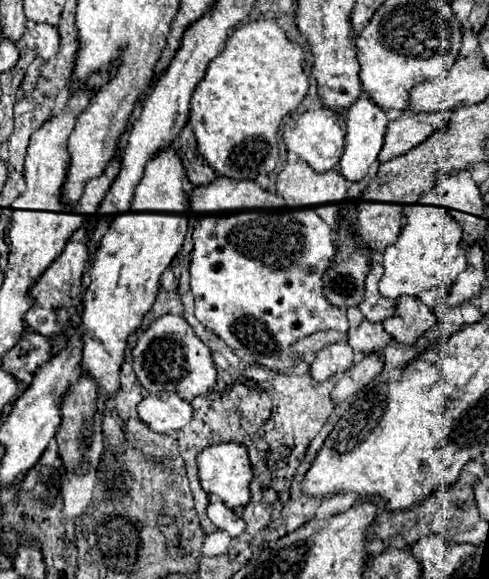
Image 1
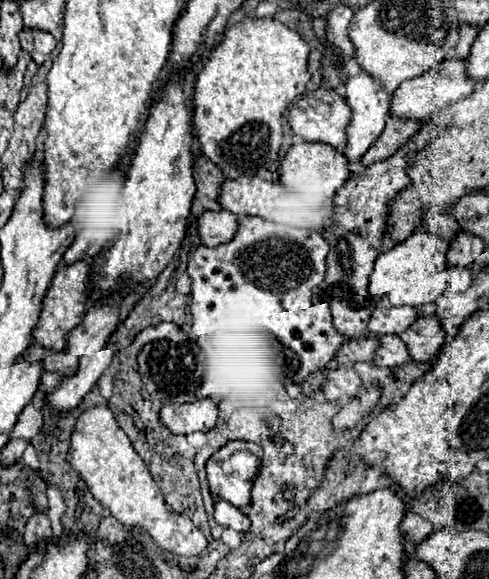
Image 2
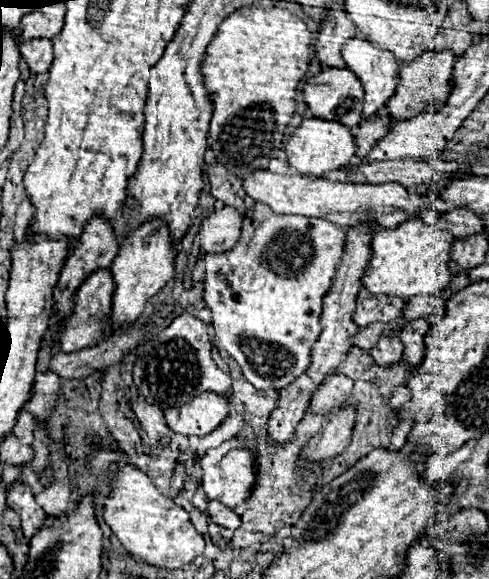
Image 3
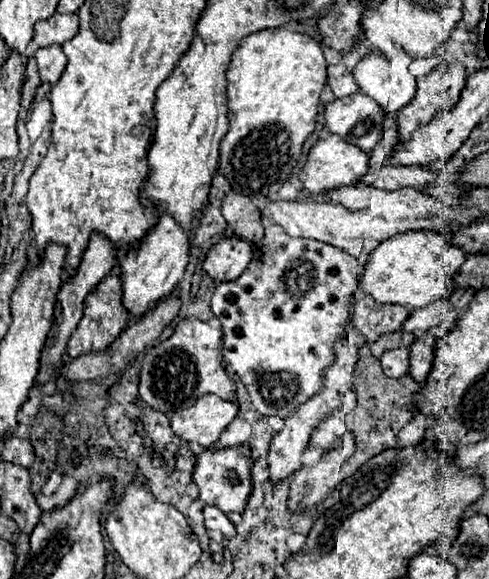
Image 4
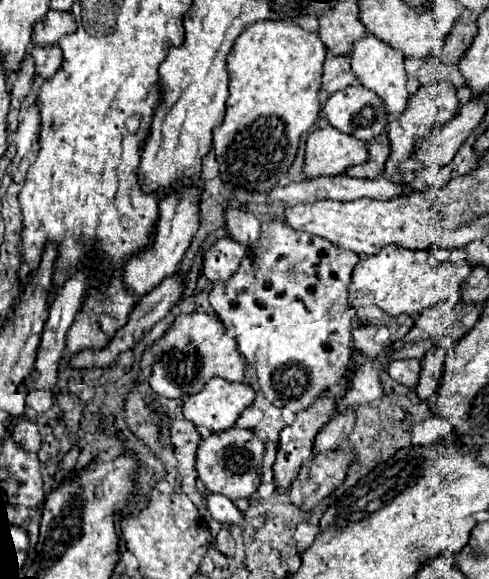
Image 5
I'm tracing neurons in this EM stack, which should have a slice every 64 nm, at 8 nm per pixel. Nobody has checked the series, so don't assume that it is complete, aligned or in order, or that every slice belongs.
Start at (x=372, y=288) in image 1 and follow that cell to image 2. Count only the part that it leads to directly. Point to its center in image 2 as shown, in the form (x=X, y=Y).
(x=399, y=319)

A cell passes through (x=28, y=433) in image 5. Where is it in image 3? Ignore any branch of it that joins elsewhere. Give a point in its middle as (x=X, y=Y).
(x=13, y=452)

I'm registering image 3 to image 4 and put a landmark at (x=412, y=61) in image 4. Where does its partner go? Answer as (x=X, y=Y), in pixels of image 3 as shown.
(x=398, y=53)

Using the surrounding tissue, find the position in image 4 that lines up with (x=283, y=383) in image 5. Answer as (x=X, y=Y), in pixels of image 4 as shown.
(x=275, y=395)

